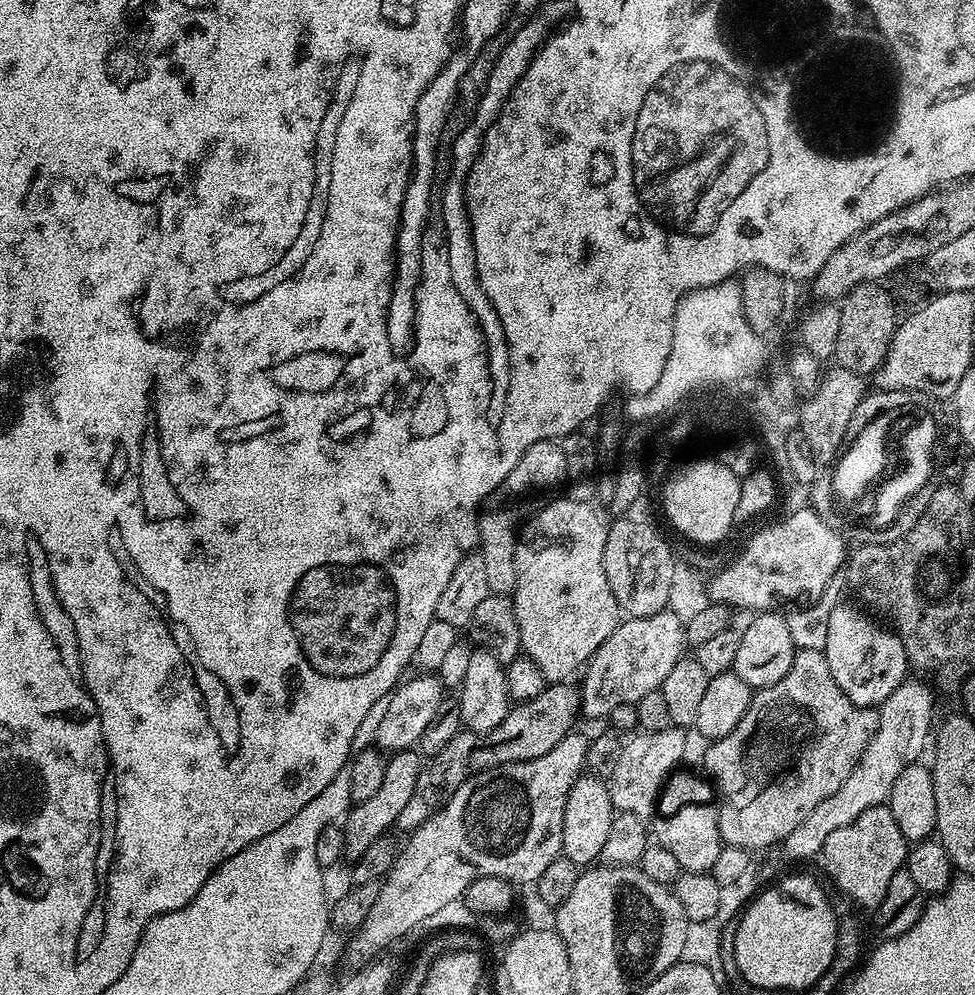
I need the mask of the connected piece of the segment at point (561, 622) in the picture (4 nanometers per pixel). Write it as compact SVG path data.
M552 498L541 507L540 513L536 516L536 532L544 540L556 540L553 544L544 544L540 549L524 548L524 546L516 549L516 566L517 566L517 586L510 595L512 609L518 618L518 630L520 631L520 647L523 655L534 662L534 666L538 666L538 670L542 670L542 678L548 684L563 684L573 679L572 675L579 673L581 669L591 660L592 655L598 650L598 646L602 646L602 642L606 642L606 638L610 638L610 634L614 634L614 630L621 622L622 613L618 602L614 598L614 590L610 590L610 582L606 582L606 570L602 566L602 554L606 550L606 534L608 533L608 524L606 520L600 517L600 512L589 501L584 498L571 498L572 500L556 500Z

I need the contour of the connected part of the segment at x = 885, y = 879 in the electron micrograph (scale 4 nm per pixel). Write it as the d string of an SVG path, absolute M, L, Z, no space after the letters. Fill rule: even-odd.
M887 803L870 806L870 810L858 814L848 826L834 830L819 852L819 859L824 859L824 872L836 883L840 892L845 892L856 904L867 910L874 910L886 898L886 889L890 878L905 867L910 842L898 830L894 814Z

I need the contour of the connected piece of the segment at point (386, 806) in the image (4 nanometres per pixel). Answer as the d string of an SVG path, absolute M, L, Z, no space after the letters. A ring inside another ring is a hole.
M405 750L391 753L387 757L386 775L382 777L382 787L375 794L370 794L366 802L361 804L353 803L348 809L348 815L342 821L346 846L344 855L349 861L355 862L362 858L374 842L380 836L385 835L396 823L398 814L410 802L410 797L414 795L414 786L418 783L418 774L422 767L422 756L419 751Z

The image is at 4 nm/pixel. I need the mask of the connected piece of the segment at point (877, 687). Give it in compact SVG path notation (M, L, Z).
M833 603L830 626L826 630L826 646L822 650L826 662L830 662L834 682L838 682L842 694L860 708L879 706L883 700L890 698L890 694L894 694L894 690L898 690L910 672L908 655L900 637L883 623L875 624L871 620L873 617L868 616L863 616L848 604Z

